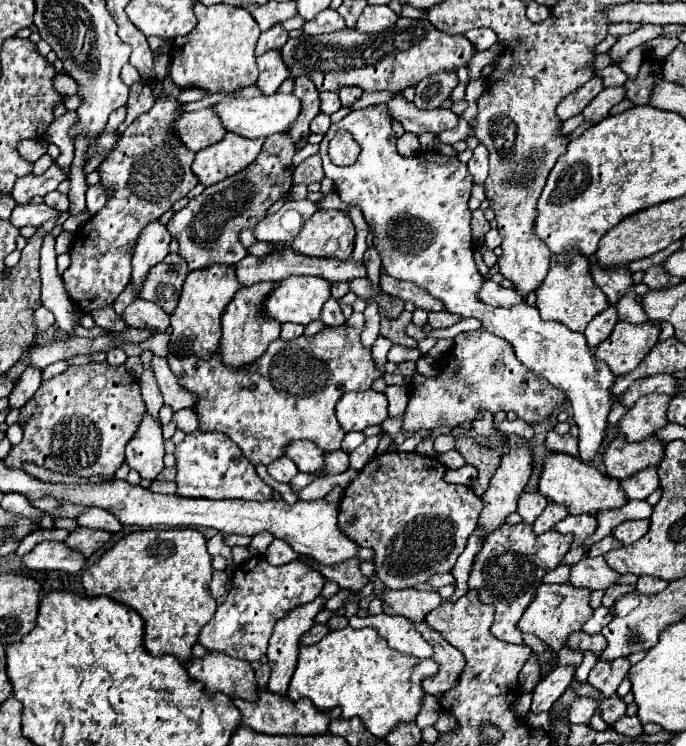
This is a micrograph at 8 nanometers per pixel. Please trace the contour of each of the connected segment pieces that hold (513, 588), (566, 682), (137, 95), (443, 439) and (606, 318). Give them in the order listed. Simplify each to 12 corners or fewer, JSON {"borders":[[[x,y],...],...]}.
{"borders":[[[527,523],[487,535],[467,581],[495,607],[491,633],[557,655],[517,621],[573,535]],[[573,665],[555,667],[533,691],[531,711],[549,711],[571,685]],[[137,82],[130,87],[121,133],[155,100],[149,85]],[[440,435],[434,440],[434,449],[445,453],[455,448],[452,435]],[[609,305],[587,325],[585,337],[595,349],[611,335],[617,311]]]}

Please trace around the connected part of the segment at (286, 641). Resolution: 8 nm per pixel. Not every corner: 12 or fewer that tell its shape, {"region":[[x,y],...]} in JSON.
{"region":[[327,599],[287,611],[275,623],[267,687],[285,695],[297,665],[299,639]]}

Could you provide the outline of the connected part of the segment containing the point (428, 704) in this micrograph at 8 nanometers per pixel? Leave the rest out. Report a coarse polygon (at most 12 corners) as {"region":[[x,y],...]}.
{"region":[[423,695],[415,723],[431,727],[441,713],[433,695]]}

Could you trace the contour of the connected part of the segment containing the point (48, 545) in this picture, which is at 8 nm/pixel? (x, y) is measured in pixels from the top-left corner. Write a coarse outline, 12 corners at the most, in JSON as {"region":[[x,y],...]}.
{"region":[[41,541],[21,559],[27,569],[79,573],[85,557],[61,541]]}

